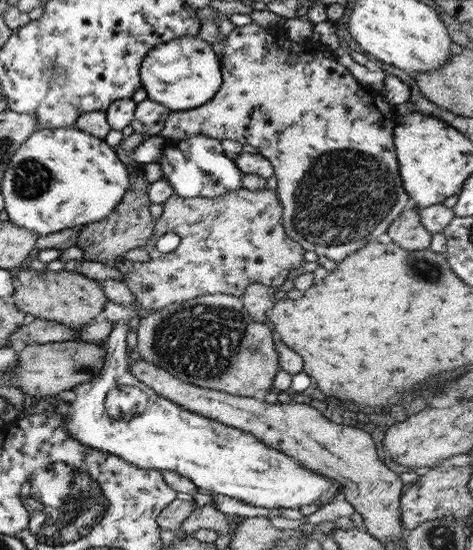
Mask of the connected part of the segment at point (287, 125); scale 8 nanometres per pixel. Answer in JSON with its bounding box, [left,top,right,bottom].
[158,23,409,263]

